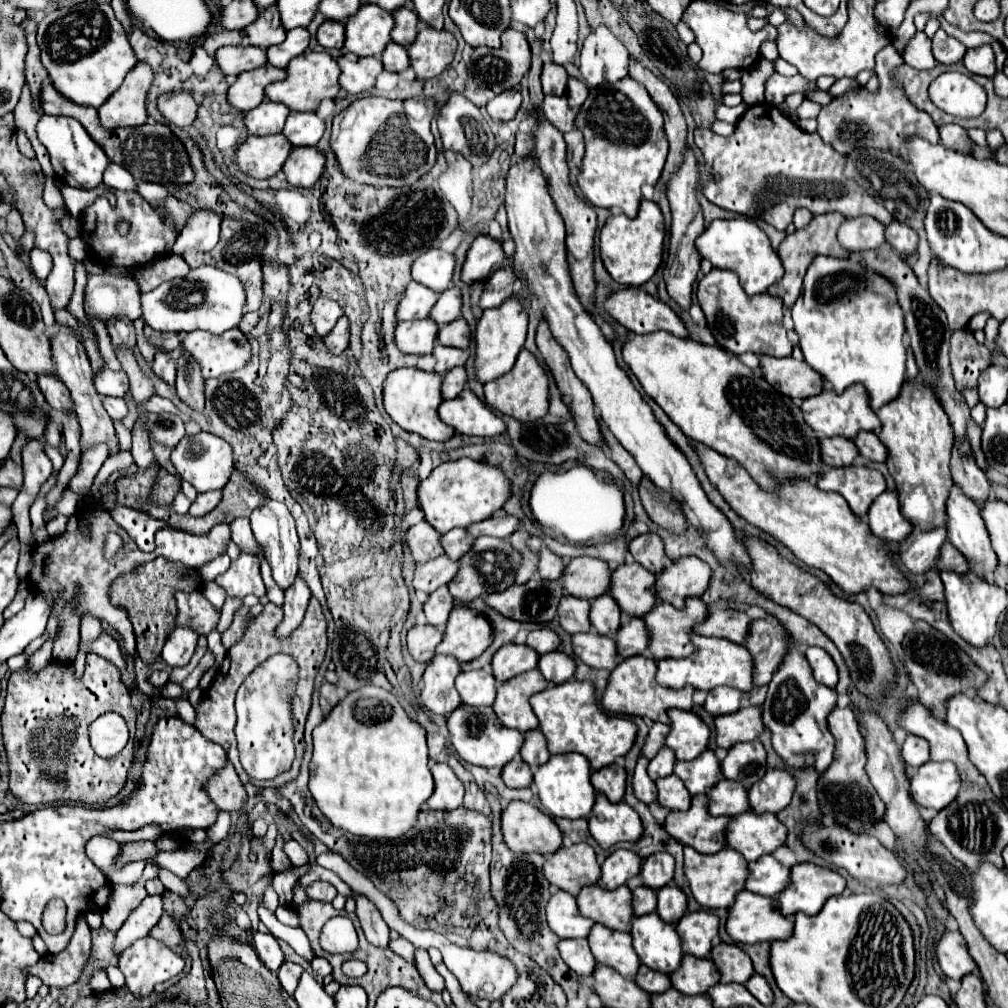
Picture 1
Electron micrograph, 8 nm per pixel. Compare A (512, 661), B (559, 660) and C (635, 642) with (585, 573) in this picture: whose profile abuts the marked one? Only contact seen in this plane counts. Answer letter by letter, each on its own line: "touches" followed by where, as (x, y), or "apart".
A: apart
B: apart
C: apart

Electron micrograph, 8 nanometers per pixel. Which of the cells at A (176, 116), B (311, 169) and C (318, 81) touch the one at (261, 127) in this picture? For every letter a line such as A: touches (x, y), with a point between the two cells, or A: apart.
A: apart
B: apart
C: touches (280, 103)

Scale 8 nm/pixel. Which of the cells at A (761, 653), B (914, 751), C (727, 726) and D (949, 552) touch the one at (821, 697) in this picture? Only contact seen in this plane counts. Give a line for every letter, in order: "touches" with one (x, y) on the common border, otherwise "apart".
A: touches (779, 663)
B: apart
C: touches (761, 718)
D: apart

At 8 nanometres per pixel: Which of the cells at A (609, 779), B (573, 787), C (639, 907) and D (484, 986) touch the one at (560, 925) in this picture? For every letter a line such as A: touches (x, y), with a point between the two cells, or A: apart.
A: apart
B: apart
C: apart
D: apart

